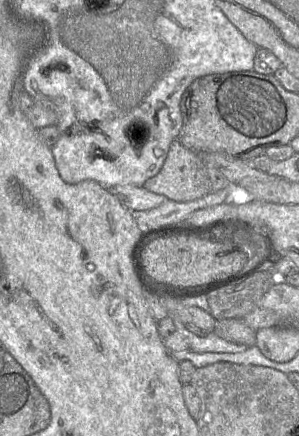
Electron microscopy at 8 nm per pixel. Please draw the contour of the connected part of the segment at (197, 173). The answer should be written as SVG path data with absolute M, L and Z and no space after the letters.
M177 139L172 142L161 170L142 187L176 202L193 201L212 191L202 154L186 148Z

